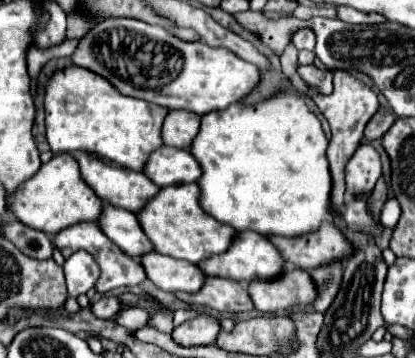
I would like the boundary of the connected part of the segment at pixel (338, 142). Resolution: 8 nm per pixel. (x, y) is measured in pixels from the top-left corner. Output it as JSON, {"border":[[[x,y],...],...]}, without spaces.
{"border":[[[335,70],[333,72],[333,94],[331,96],[313,96],[313,104],[321,110],[321,114],[327,118],[331,126],[331,140],[327,146],[327,160],[329,160],[329,170],[333,178],[333,190],[331,190],[331,210],[337,216],[339,210],[345,206],[345,166],[355,154],[355,146],[363,138],[363,126],[369,122],[371,114],[379,108],[379,98],[377,94],[367,88],[361,80],[351,76],[345,70]]]}

